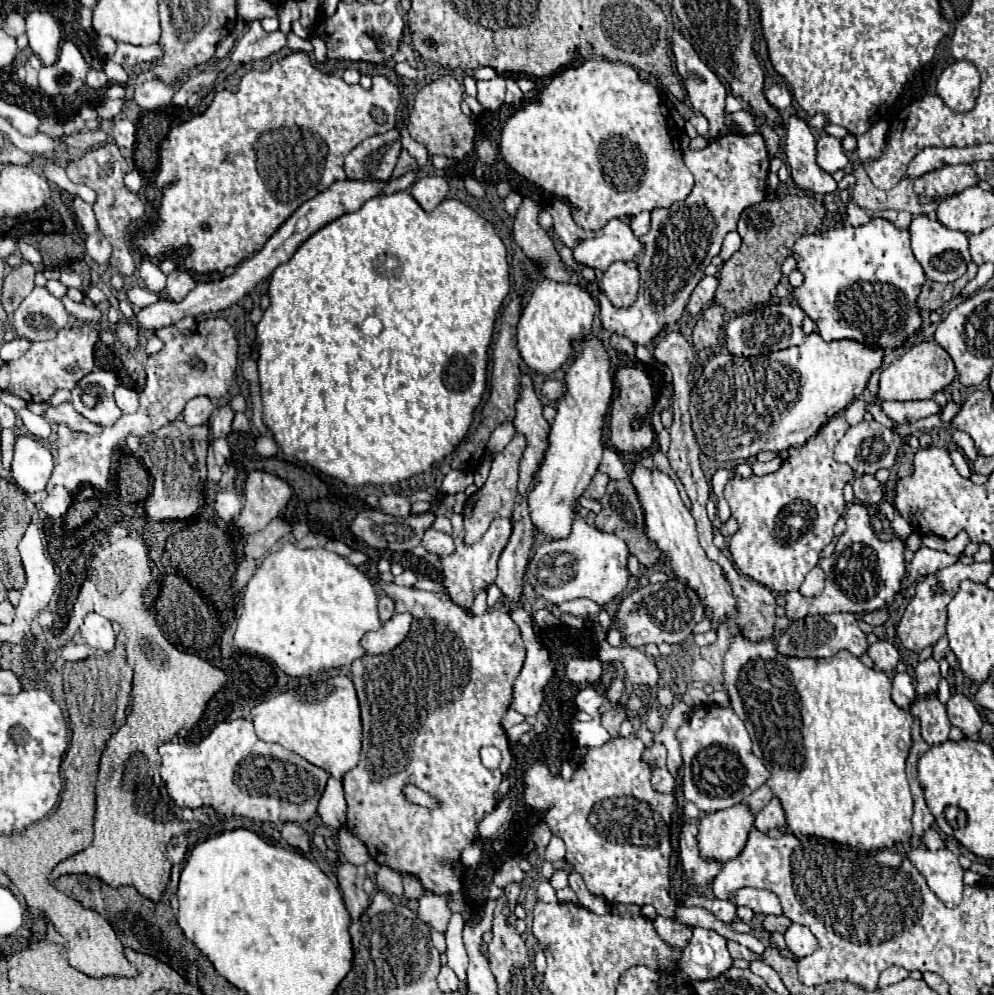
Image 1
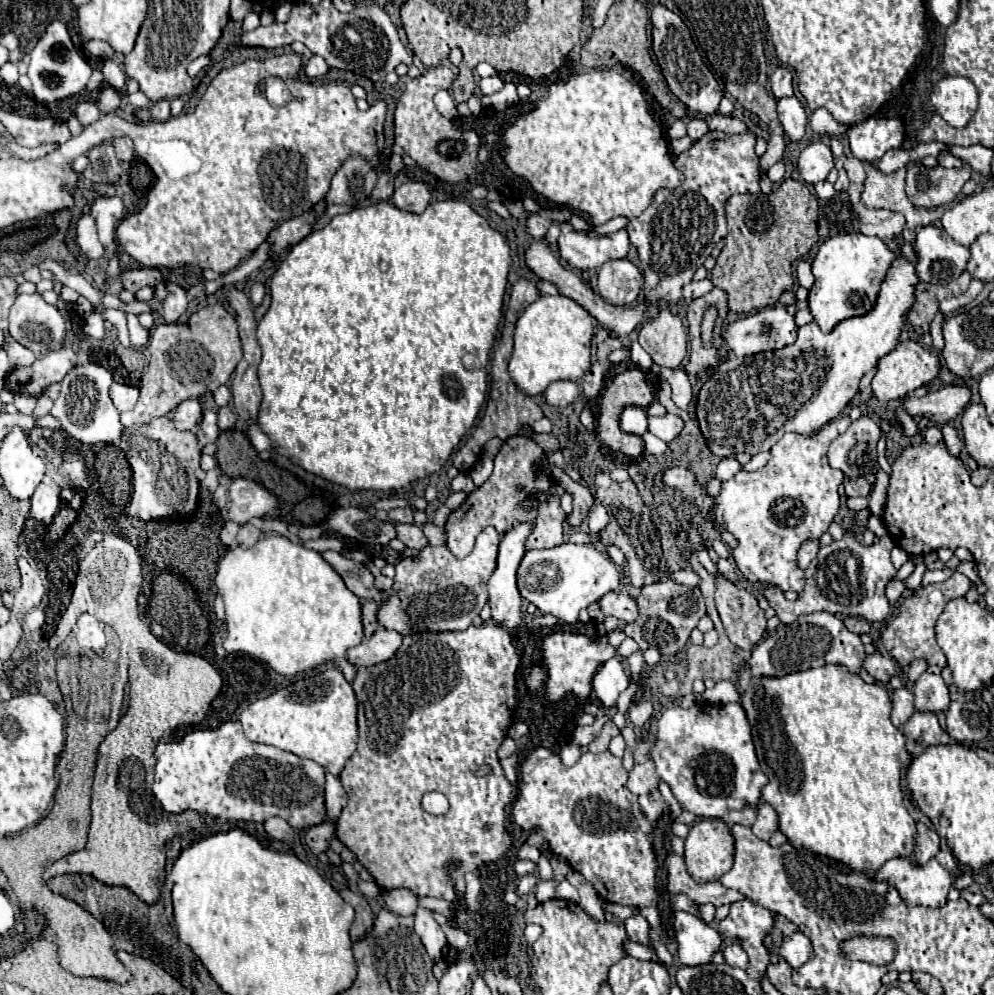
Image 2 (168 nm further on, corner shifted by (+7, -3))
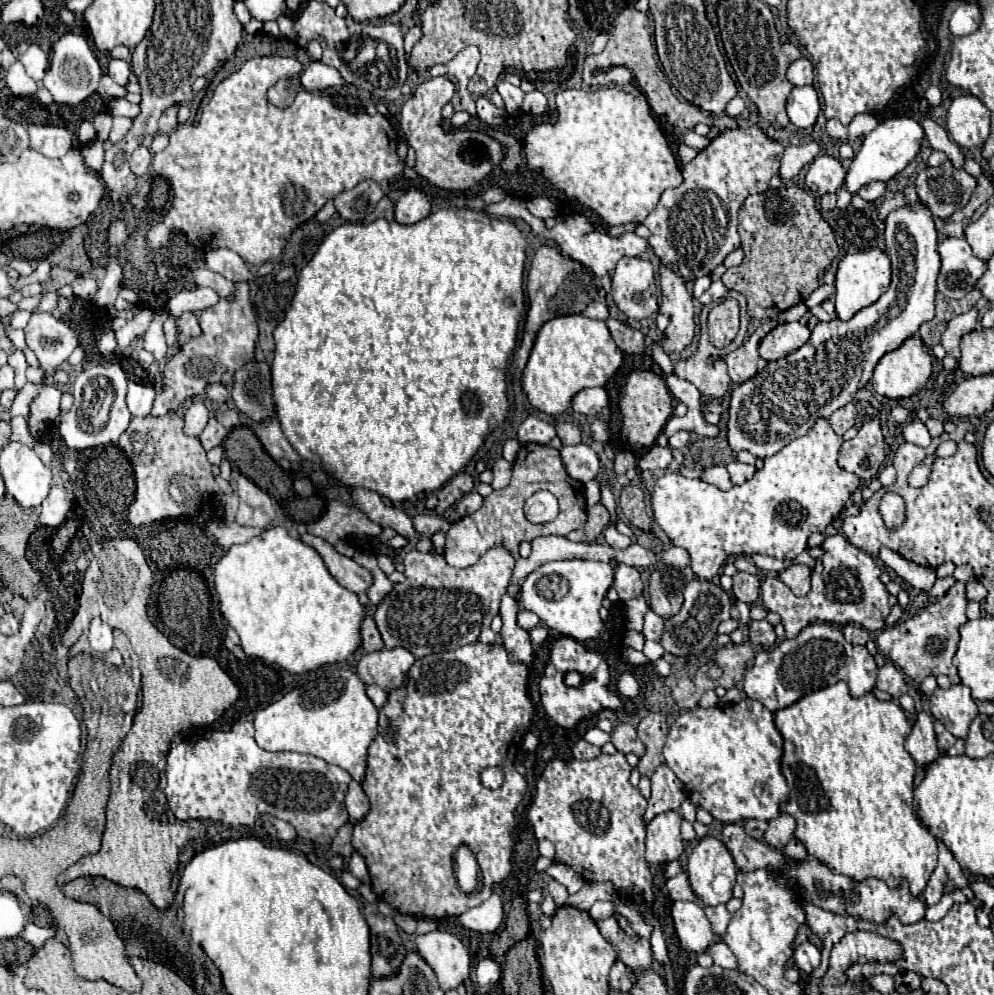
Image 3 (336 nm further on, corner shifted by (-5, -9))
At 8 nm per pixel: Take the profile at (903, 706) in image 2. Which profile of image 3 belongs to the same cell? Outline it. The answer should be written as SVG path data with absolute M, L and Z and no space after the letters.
M918 712L912 732L906 738L906 750L916 760L918 766L928 766L934 760L938 760L942 754L936 744L936 734L934 734L932 722L934 722L934 718L930 714Z

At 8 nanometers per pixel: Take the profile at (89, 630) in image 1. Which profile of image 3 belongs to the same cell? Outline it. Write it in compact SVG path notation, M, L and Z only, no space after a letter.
M94 618L90 624L88 642L96 652L110 652L112 650L112 628L100 618Z

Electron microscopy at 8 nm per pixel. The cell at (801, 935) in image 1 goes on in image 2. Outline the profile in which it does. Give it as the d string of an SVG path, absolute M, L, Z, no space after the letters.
M794 932L792 936L784 936L784 942L780 946L780 956L792 968L800 968L812 956L812 944L802 932Z

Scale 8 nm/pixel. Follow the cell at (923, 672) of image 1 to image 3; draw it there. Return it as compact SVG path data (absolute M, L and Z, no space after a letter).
M964 684L950 686L948 690L938 688L930 696L930 710L956 738L966 738L970 722L978 716L978 706L970 696L970 688Z

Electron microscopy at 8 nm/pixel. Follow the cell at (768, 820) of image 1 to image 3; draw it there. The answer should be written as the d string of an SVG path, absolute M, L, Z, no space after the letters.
M780 814L778 818L768 822L768 830L764 834L764 840L772 848L782 850L788 844L788 840L792 840L794 828L796 828L796 820L790 814Z

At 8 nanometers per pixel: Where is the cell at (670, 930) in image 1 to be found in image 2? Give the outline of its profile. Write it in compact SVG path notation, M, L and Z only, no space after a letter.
M632 916L624 924L626 924L626 934L632 942L650 944L650 924L644 916Z

